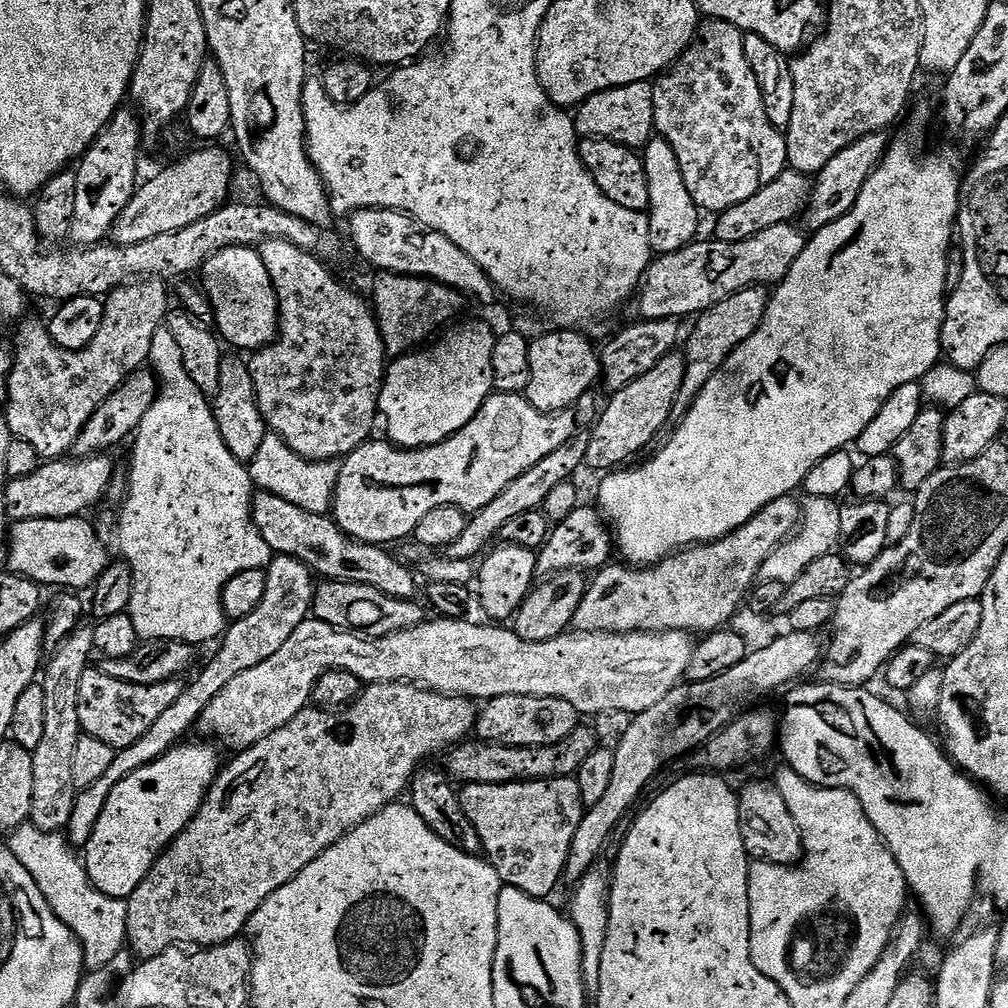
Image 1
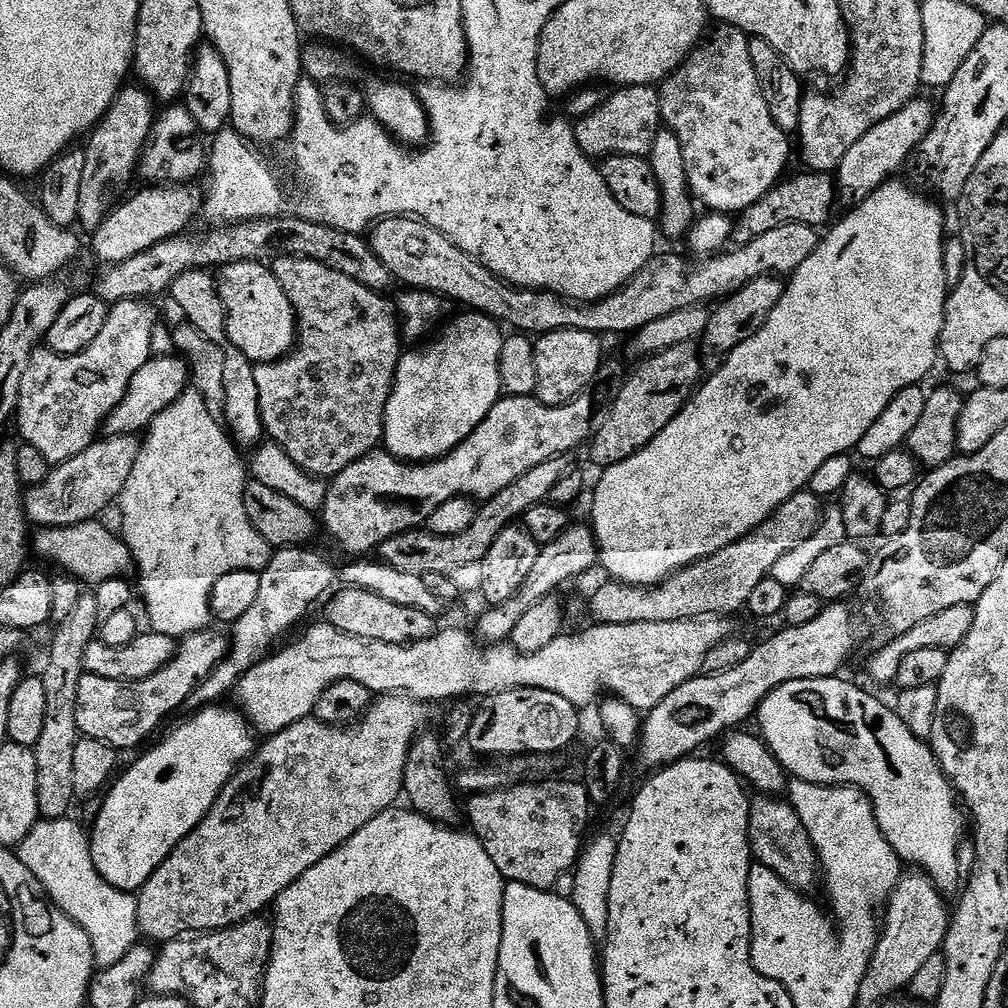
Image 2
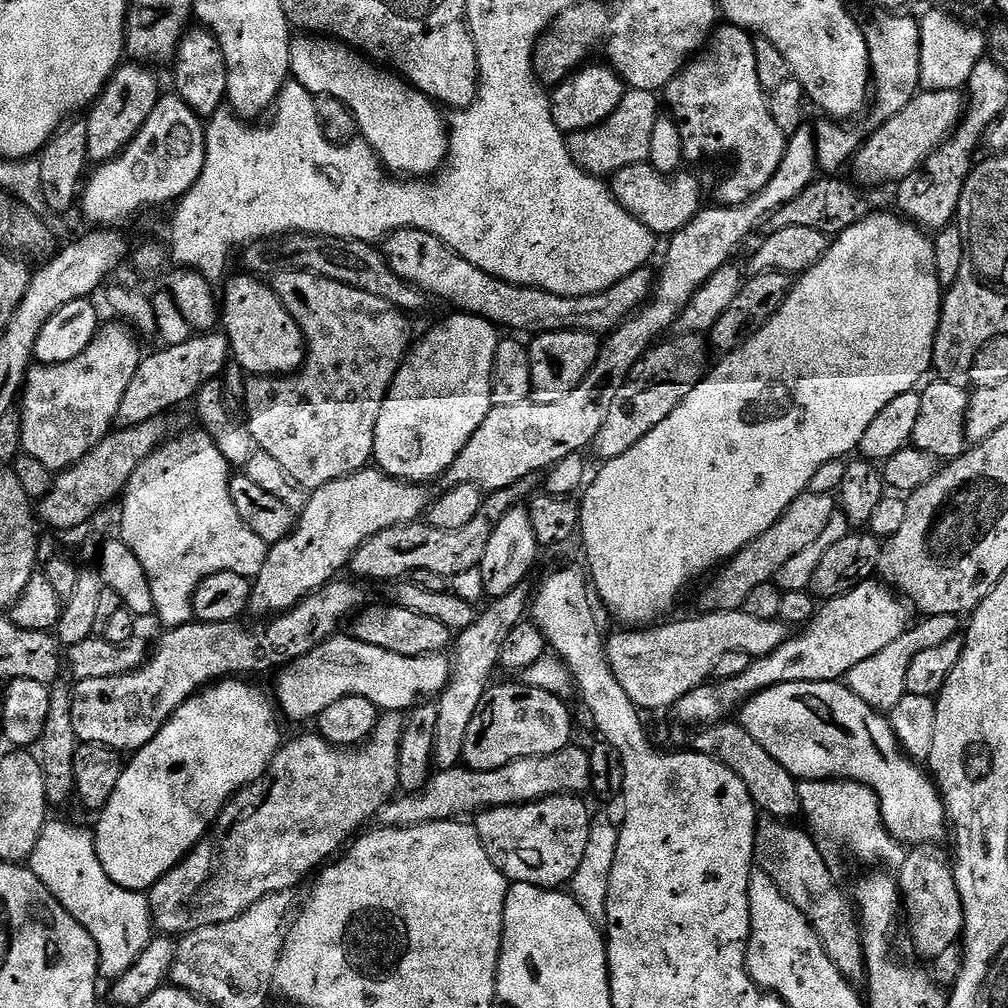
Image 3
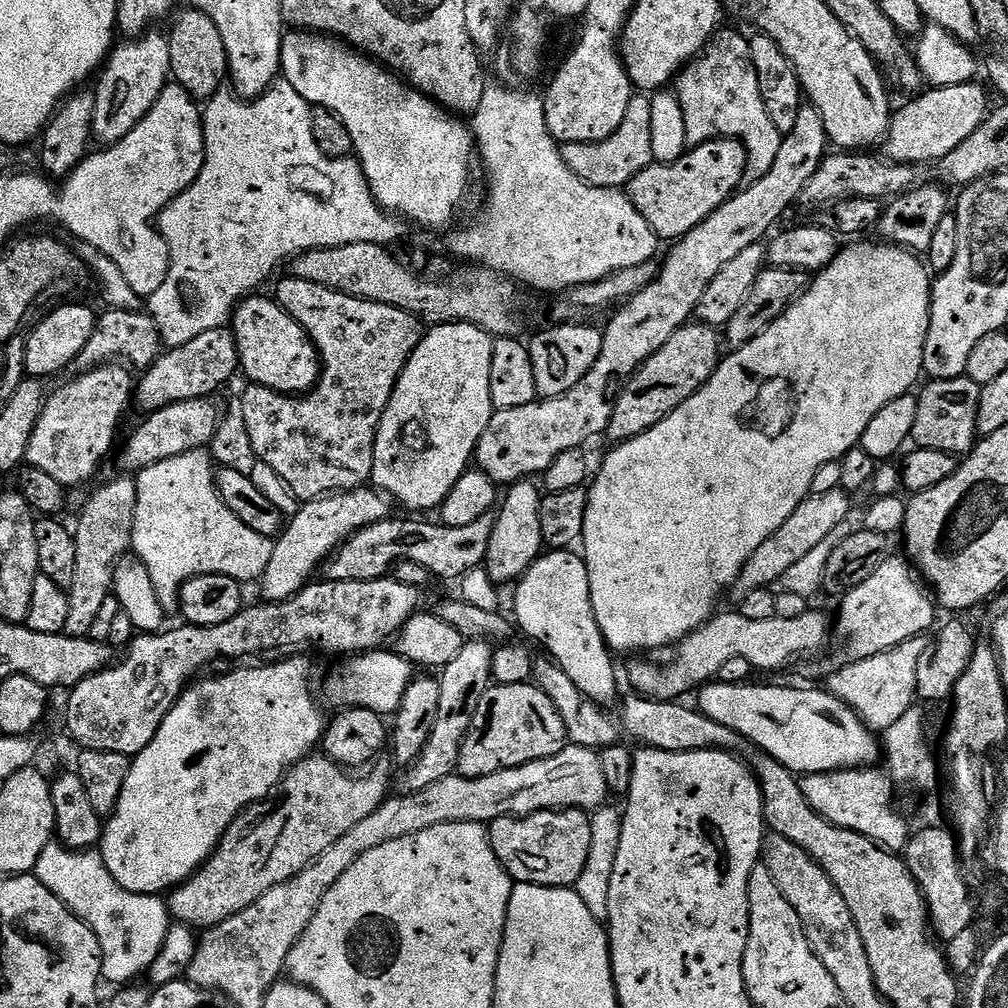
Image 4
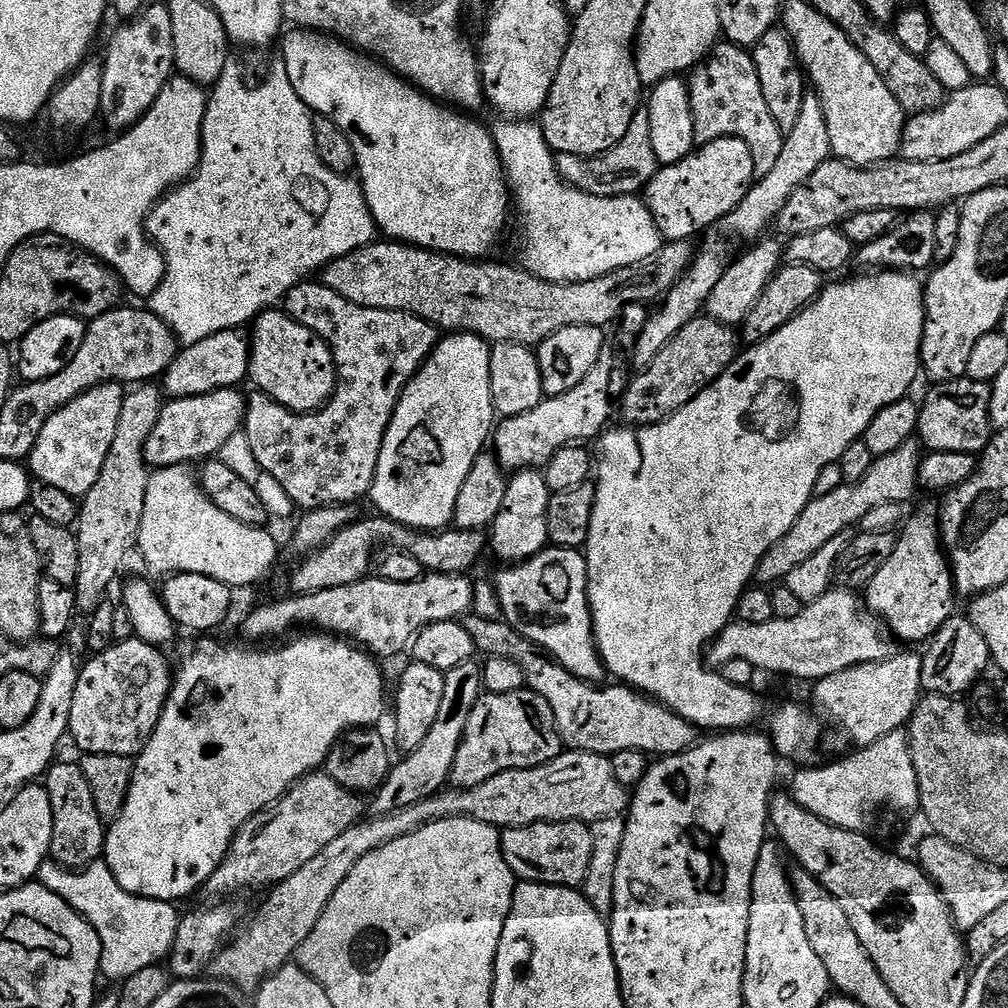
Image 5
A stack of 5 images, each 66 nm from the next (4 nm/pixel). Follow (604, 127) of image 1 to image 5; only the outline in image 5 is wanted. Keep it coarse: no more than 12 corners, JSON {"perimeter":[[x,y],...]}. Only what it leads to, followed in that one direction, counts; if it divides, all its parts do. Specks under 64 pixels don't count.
{"perimeter":[[650,114],[600,156],[556,156],[564,183],[595,196],[635,196],[661,166]]}

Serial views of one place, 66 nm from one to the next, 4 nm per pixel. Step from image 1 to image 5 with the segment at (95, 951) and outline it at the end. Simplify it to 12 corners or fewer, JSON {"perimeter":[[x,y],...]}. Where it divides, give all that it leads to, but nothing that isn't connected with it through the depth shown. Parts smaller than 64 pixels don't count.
{"perimeter":[[103,862],[39,883],[98,934],[100,971],[123,982],[167,961],[181,913],[130,894]]}

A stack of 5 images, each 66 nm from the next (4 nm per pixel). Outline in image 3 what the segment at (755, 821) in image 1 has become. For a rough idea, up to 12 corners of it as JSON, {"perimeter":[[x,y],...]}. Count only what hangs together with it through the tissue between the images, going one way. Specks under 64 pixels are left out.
{"perimeter":[[757,823],[755,867],[850,982],[866,976],[853,907],[803,827]]}

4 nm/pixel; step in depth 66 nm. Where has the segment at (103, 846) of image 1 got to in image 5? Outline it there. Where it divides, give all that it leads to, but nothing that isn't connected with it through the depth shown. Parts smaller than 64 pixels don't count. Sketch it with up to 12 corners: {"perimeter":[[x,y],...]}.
{"perimeter":[[319,630],[200,638],[103,863],[181,902],[240,827],[379,725],[384,672]]}

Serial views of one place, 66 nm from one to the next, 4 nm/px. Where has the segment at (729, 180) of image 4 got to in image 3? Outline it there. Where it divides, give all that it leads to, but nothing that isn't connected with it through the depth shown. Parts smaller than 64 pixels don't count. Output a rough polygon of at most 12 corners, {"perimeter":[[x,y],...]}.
{"perimeter":[[651,162],[610,177],[612,196],[653,237],[705,207],[692,172]]}

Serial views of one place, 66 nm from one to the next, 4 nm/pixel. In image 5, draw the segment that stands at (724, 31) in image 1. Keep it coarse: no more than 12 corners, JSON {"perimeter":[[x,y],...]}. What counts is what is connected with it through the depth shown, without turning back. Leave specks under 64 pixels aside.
{"perimeter":[[717,43],[687,77],[696,144],[740,136],[757,177],[786,133],[749,49]]}

